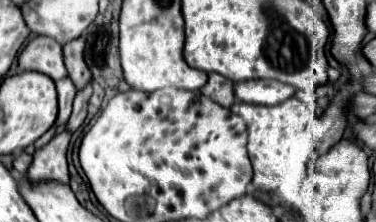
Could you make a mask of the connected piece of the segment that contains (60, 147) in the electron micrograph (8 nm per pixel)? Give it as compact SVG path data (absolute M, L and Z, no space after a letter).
M71 131L57 133L47 145L39 147L33 155L33 163L27 171L31 181L61 181L69 183L69 169L67 169L67 149L71 141Z

